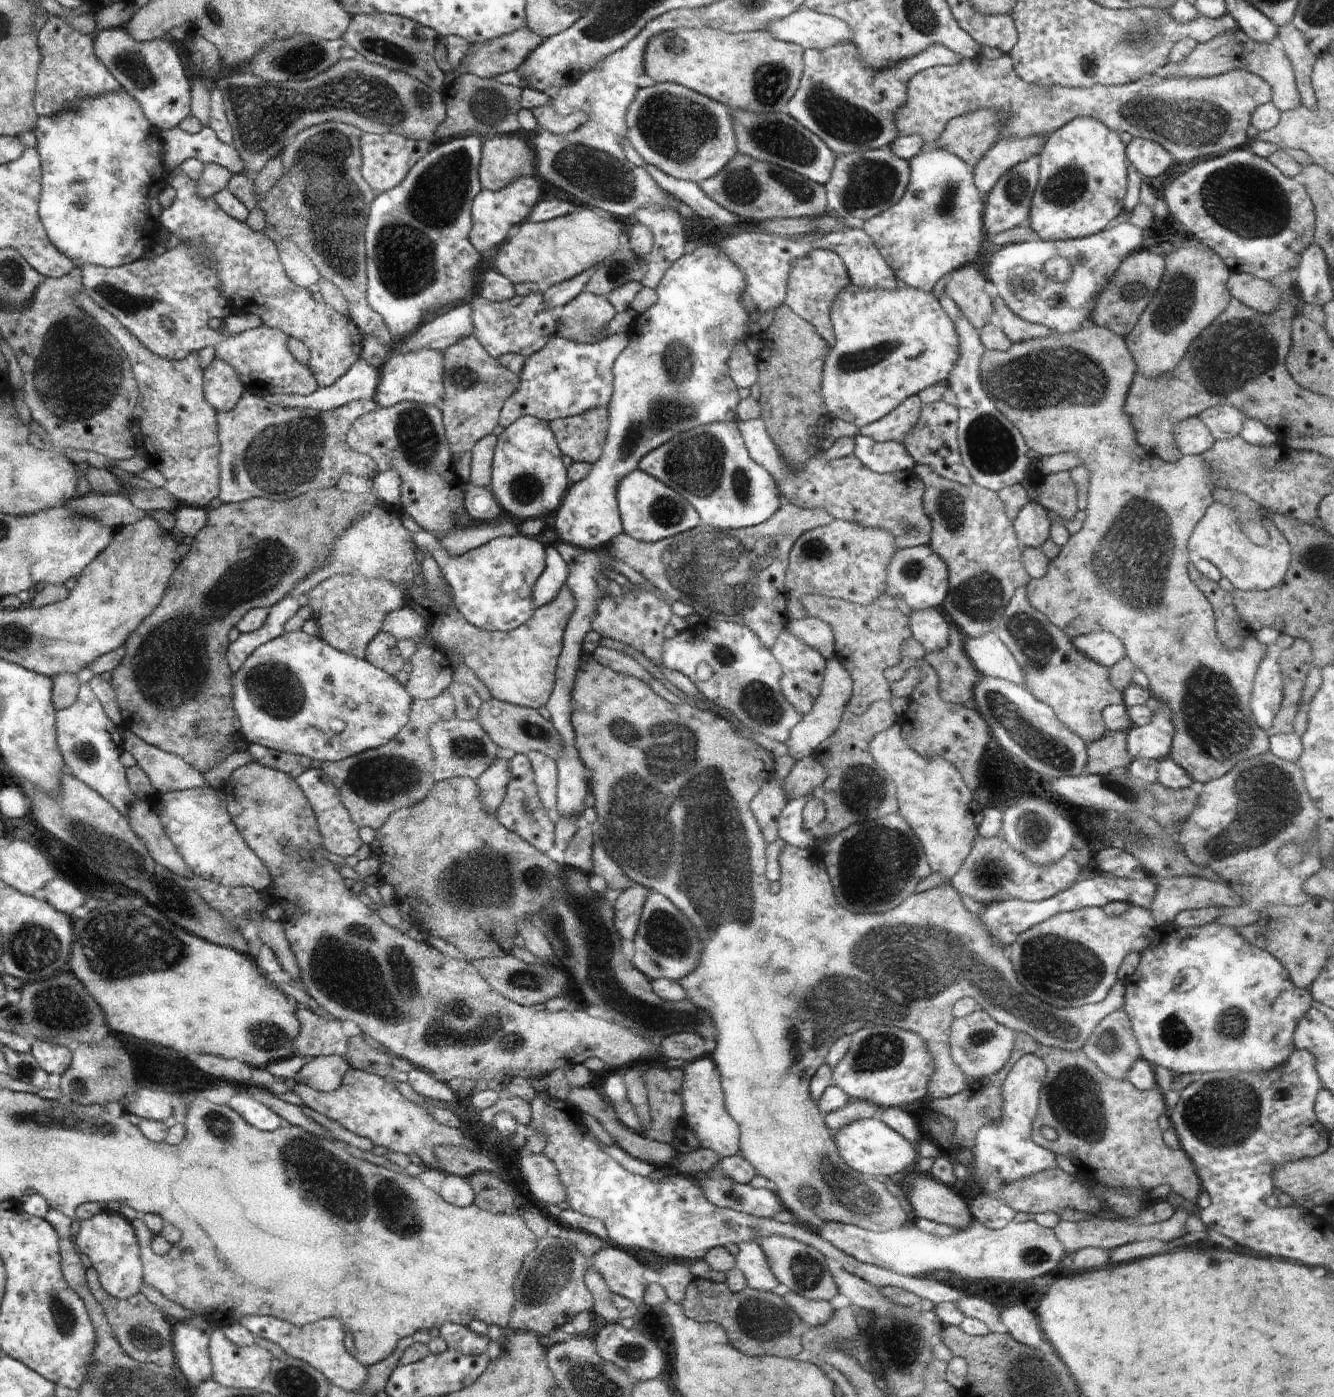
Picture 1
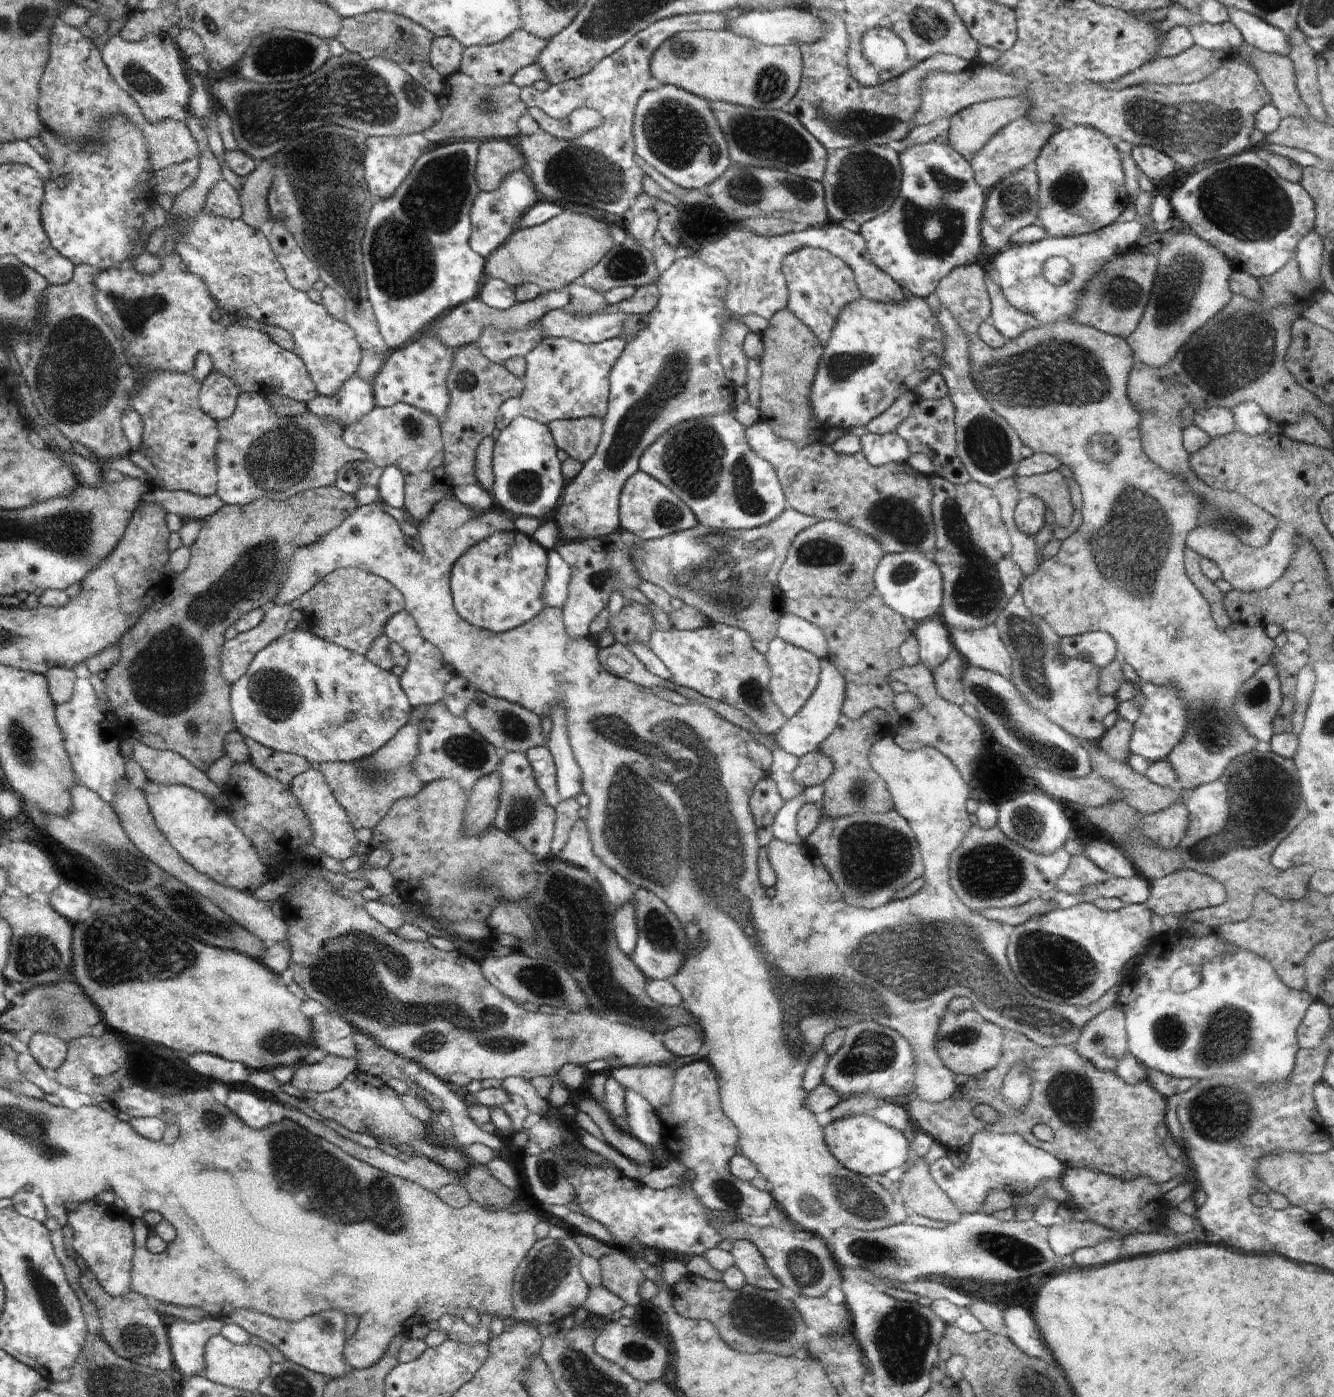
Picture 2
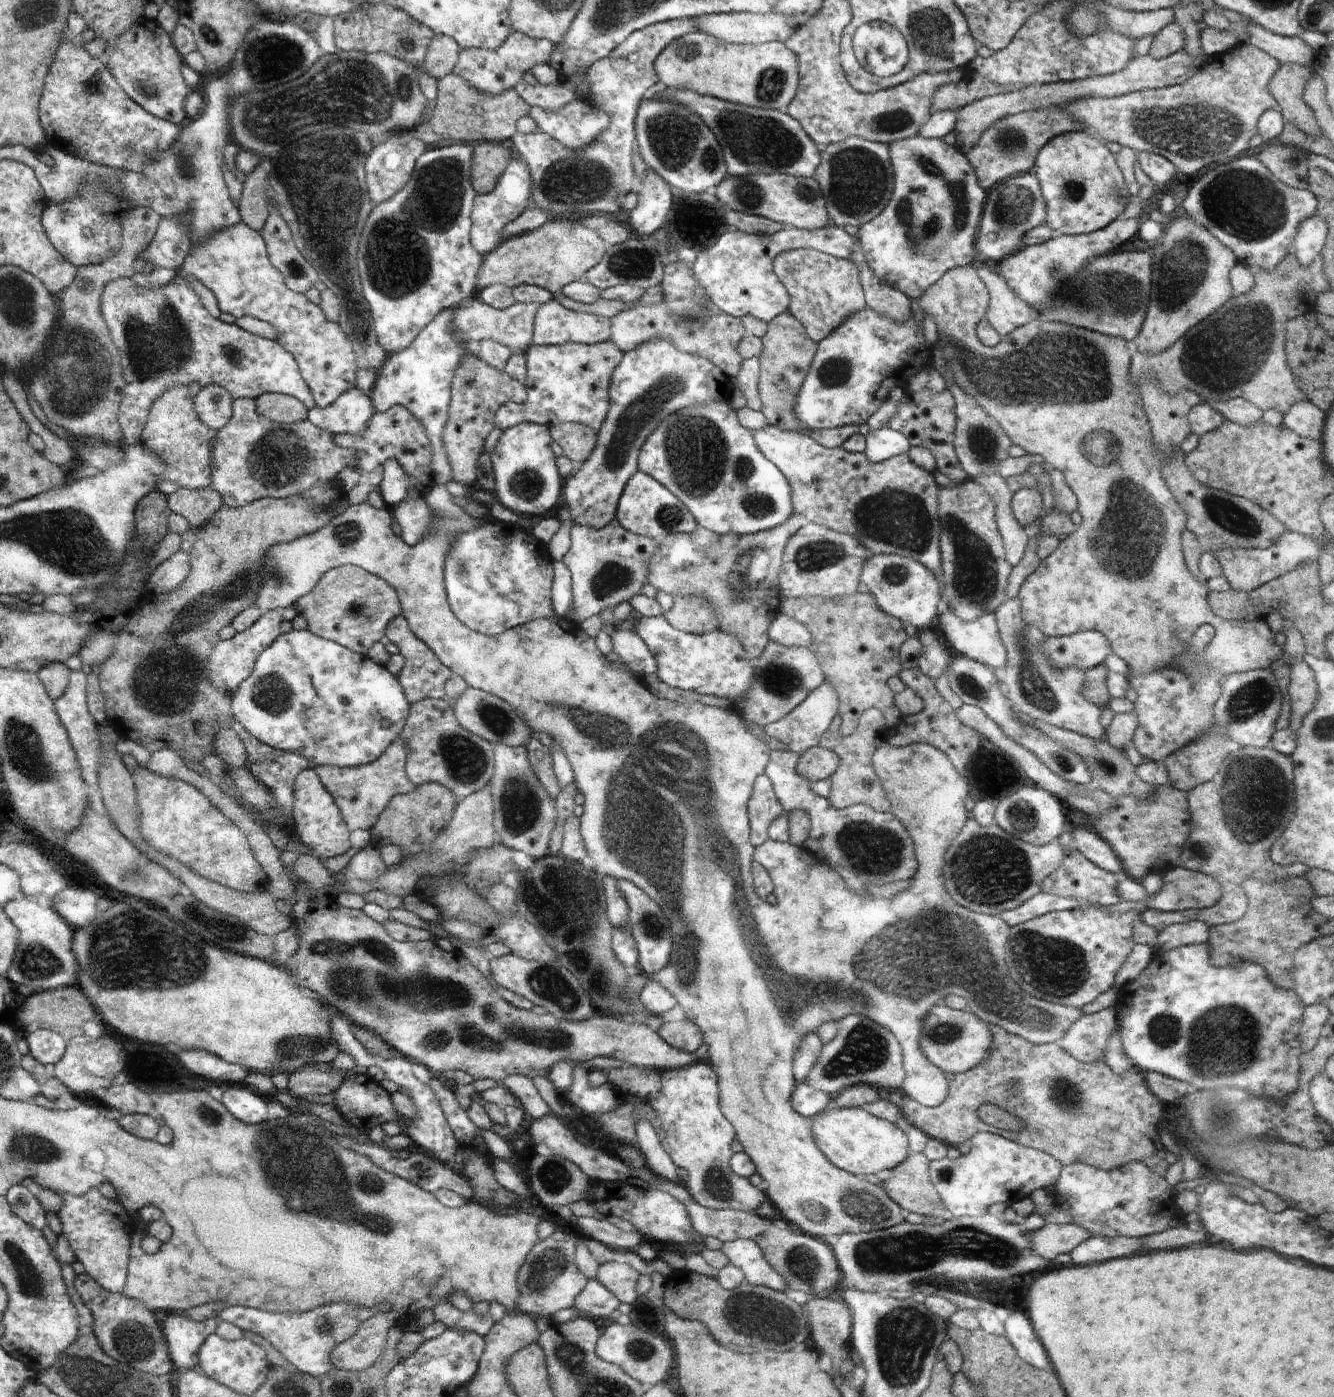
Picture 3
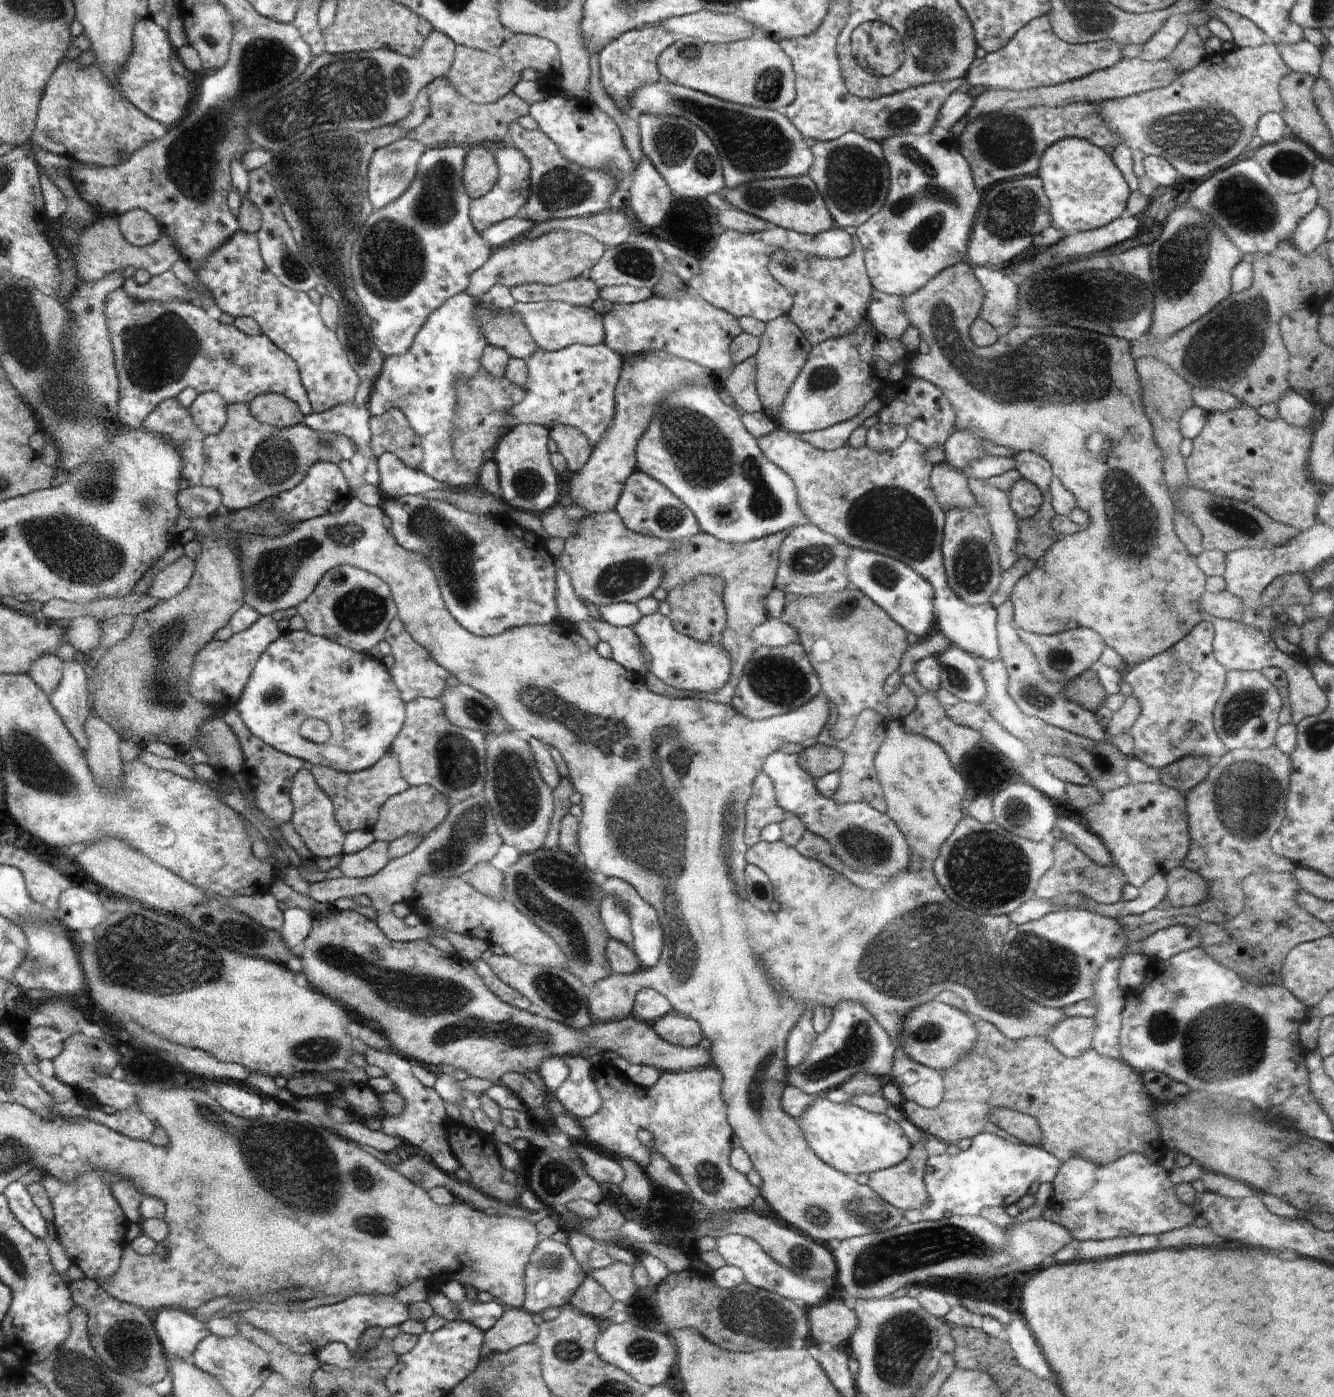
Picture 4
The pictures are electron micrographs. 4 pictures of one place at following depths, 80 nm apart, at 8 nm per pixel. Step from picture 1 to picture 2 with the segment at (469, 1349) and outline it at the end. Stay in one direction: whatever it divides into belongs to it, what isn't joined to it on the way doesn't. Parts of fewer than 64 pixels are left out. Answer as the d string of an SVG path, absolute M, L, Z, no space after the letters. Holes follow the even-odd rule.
M442 1314L438 1318L439 1328L446 1332L447 1338L456 1340L456 1342L464 1342L464 1344L487 1344L492 1337L491 1332L482 1327L482 1324L470 1326L460 1316L454 1314Z

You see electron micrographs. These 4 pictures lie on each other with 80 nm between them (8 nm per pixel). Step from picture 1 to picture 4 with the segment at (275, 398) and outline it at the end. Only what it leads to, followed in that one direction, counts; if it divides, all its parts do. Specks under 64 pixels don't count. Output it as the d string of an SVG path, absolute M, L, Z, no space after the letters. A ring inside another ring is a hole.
M352 399L324 412L307 414L302 423L315 431L343 433L346 438L350 439L354 449L360 452L366 460L370 460L363 478L367 484L378 486L381 478L379 477L379 470L376 468L377 458L369 447L371 439L370 417L367 403L356 404Z

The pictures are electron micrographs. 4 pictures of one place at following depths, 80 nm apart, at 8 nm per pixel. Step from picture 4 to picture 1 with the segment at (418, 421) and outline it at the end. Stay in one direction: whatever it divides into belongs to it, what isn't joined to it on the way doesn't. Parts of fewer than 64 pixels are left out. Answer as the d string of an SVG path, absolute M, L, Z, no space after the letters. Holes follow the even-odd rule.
M424 349L411 353L391 356L379 369L380 380L375 392L375 400L380 407L391 407L400 401L410 401L425 405L440 406L444 394L443 354L436 349Z

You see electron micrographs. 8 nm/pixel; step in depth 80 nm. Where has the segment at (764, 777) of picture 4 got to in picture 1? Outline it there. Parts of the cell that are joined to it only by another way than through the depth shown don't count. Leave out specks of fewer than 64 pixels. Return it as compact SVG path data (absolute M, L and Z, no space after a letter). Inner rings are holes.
M773 780L762 782L758 794L750 802L750 810L768 844L778 840L779 818L787 806L787 801L782 786Z

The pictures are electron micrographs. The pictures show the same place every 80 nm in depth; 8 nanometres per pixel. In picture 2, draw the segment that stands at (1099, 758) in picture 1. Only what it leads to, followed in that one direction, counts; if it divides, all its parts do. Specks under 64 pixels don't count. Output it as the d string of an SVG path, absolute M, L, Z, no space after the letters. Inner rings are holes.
M1118 716L1118 720L1114 722L1114 726L1105 729L1105 733L1098 741L1098 748L1100 748L1106 756L1110 756L1112 760L1128 762L1131 756L1129 744L1133 729L1134 726L1132 722L1128 722L1126 718Z

